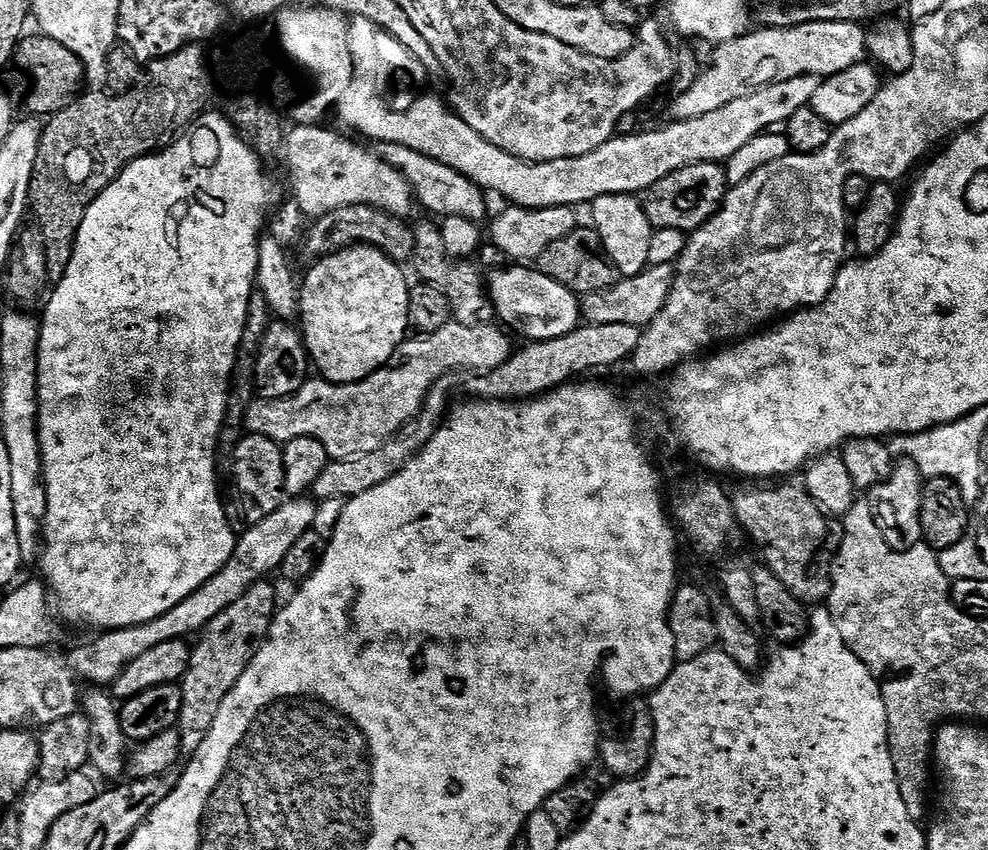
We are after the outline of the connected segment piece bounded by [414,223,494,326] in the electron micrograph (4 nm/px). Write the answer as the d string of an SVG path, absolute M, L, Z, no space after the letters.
M417 223L414 231L416 234L414 265L416 264L417 270L420 271L419 279L446 294L450 302L452 320L462 326L493 323L494 309L488 296L485 273L471 259L455 260L453 256L446 254L446 246L442 246L442 234L435 223L420 225Z

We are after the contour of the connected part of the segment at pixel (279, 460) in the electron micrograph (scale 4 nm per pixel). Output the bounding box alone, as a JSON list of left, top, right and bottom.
[222,435,286,530]

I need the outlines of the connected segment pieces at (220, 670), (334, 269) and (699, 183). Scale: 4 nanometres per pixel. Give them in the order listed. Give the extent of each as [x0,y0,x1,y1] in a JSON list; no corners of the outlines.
[[178,579,278,757],[298,244,410,384],[642,163,729,234]]

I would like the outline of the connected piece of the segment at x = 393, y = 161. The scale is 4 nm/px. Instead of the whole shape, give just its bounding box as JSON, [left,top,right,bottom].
[378,143,489,222]

